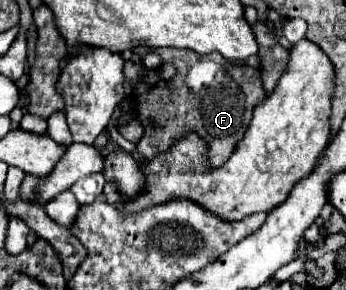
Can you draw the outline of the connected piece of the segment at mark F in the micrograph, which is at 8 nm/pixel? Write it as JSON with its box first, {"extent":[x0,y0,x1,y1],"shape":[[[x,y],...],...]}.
{"extent":[124,49,266,169],"shape":[[[156,49],[164,63],[172,63],[176,67],[176,75],[172,81],[164,81],[158,71],[148,71],[142,63],[126,61],[124,73],[128,79],[138,81],[134,89],[136,99],[136,117],[144,125],[144,137],[138,141],[138,153],[142,159],[154,159],[158,153],[164,153],[164,149],[170,149],[172,143],[178,143],[186,133],[200,133],[202,141],[208,145],[208,161],[210,167],[216,169],[218,165],[226,163],[228,157],[234,153],[238,141],[244,137],[250,121],[252,111],[256,105],[260,105],[266,99],[266,91],[262,87],[262,77],[256,67],[250,65],[234,65],[226,59],[218,59],[216,63],[222,65],[224,71],[224,85],[206,87],[200,93],[194,93],[186,85],[186,75],[190,67],[202,59],[202,55],[194,51],[182,51],[182,49]]]}

